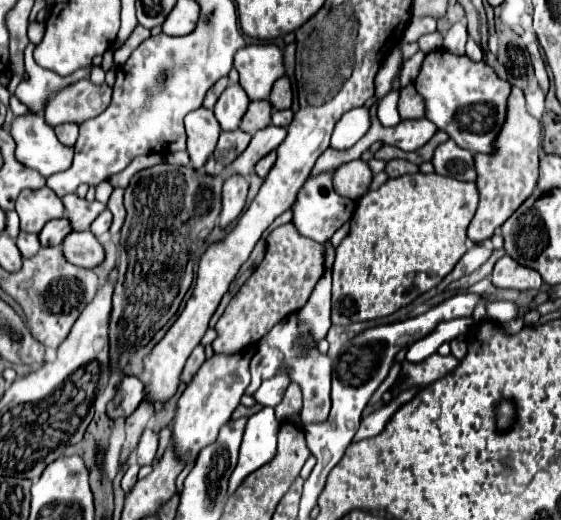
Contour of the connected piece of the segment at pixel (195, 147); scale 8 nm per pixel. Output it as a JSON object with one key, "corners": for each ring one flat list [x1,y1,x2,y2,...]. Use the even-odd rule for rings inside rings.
{"corners":[[201,106,185,116,185,128,187,128,187,154,191,158,193,168,201,170,217,146,217,138,221,132,219,122,213,110]]}

